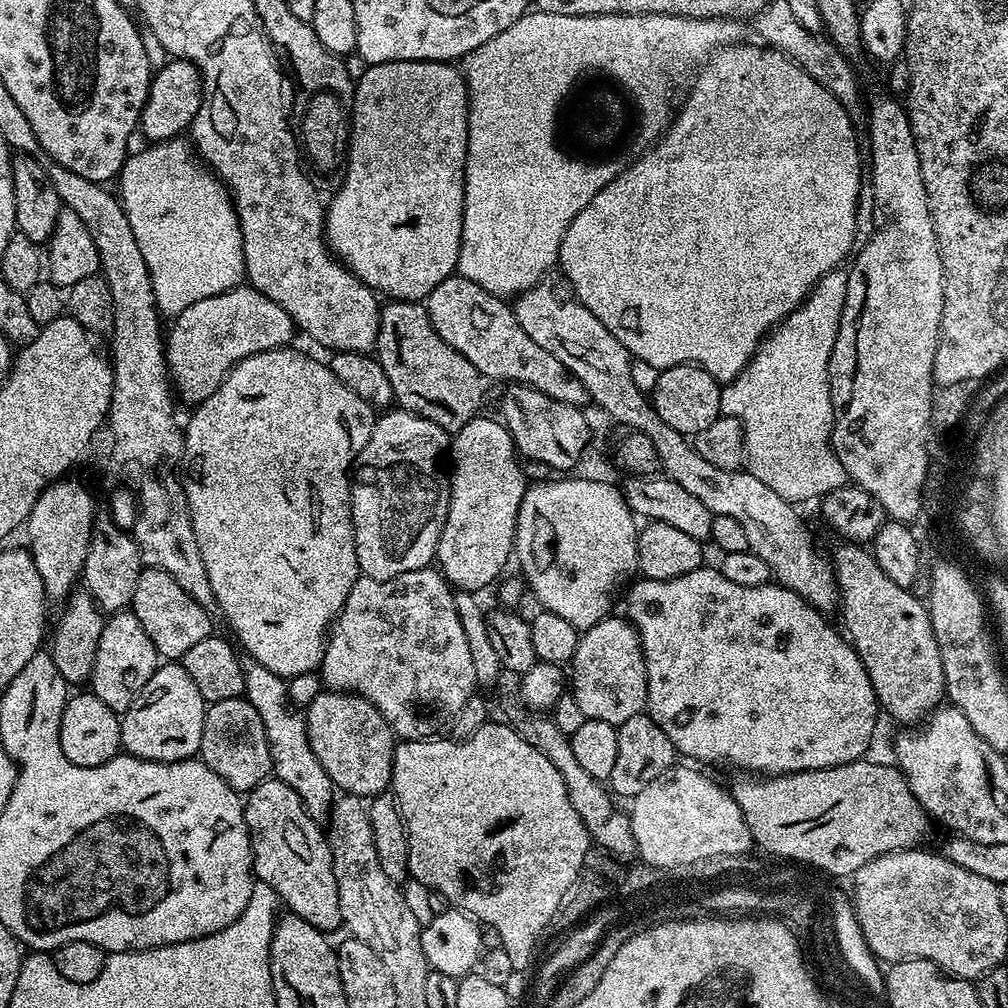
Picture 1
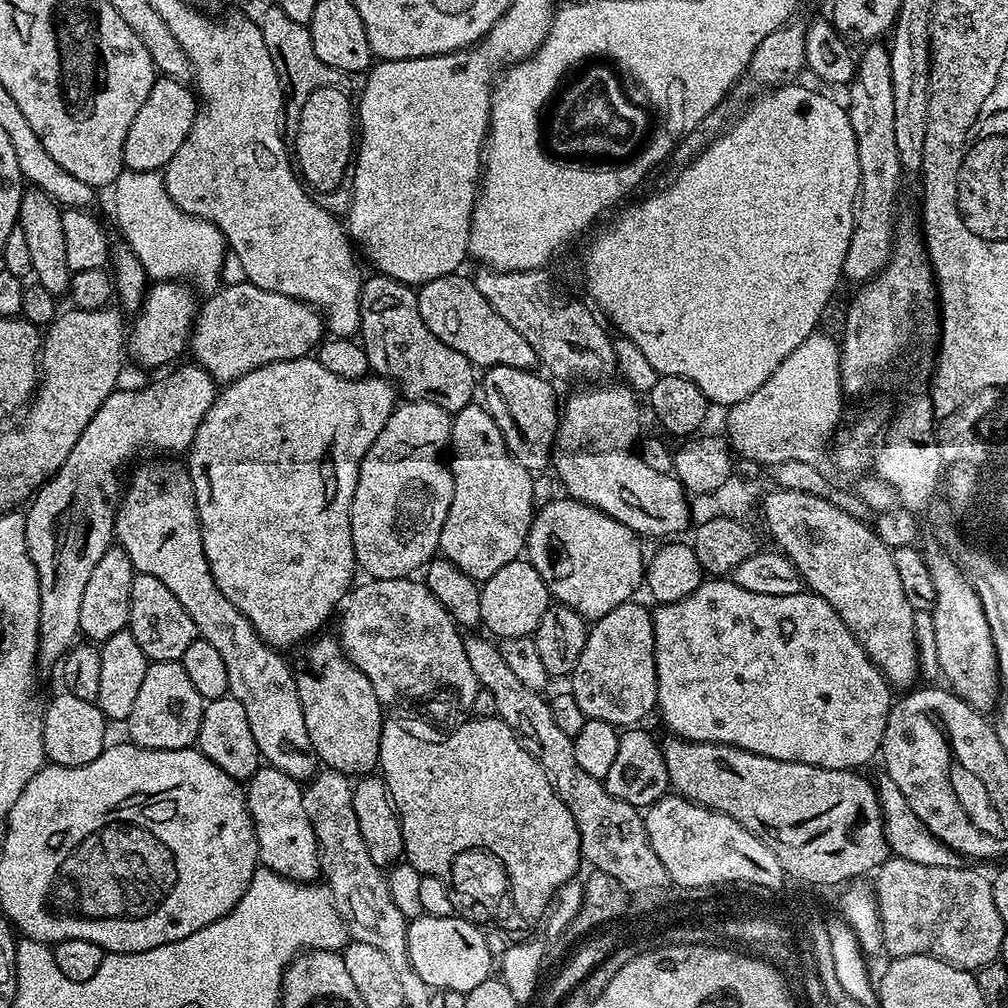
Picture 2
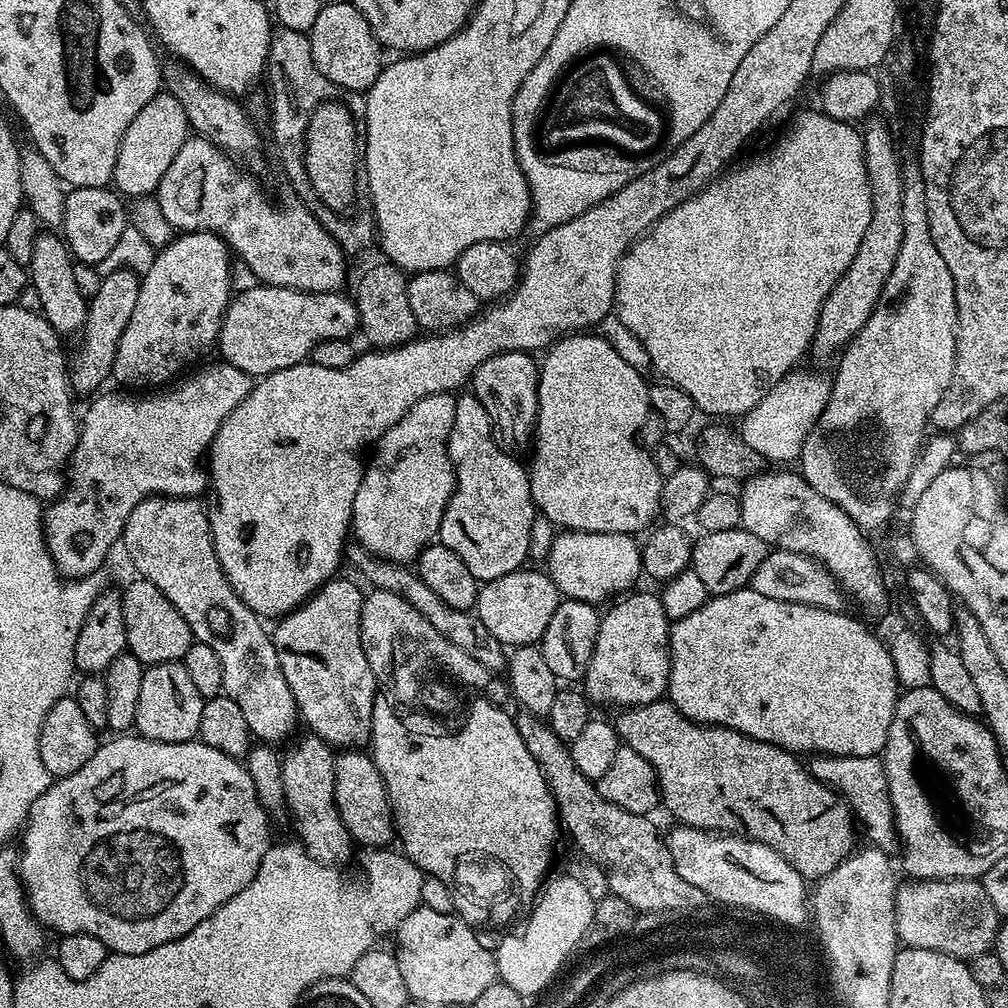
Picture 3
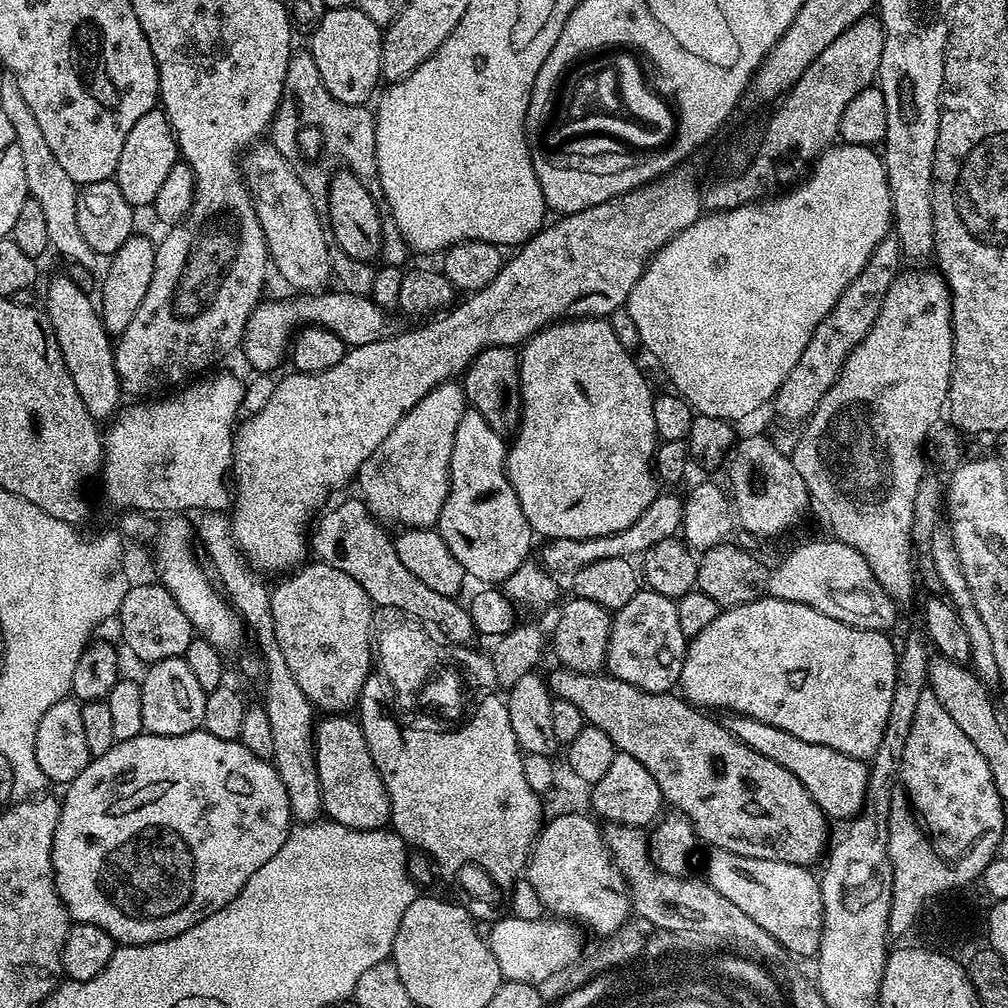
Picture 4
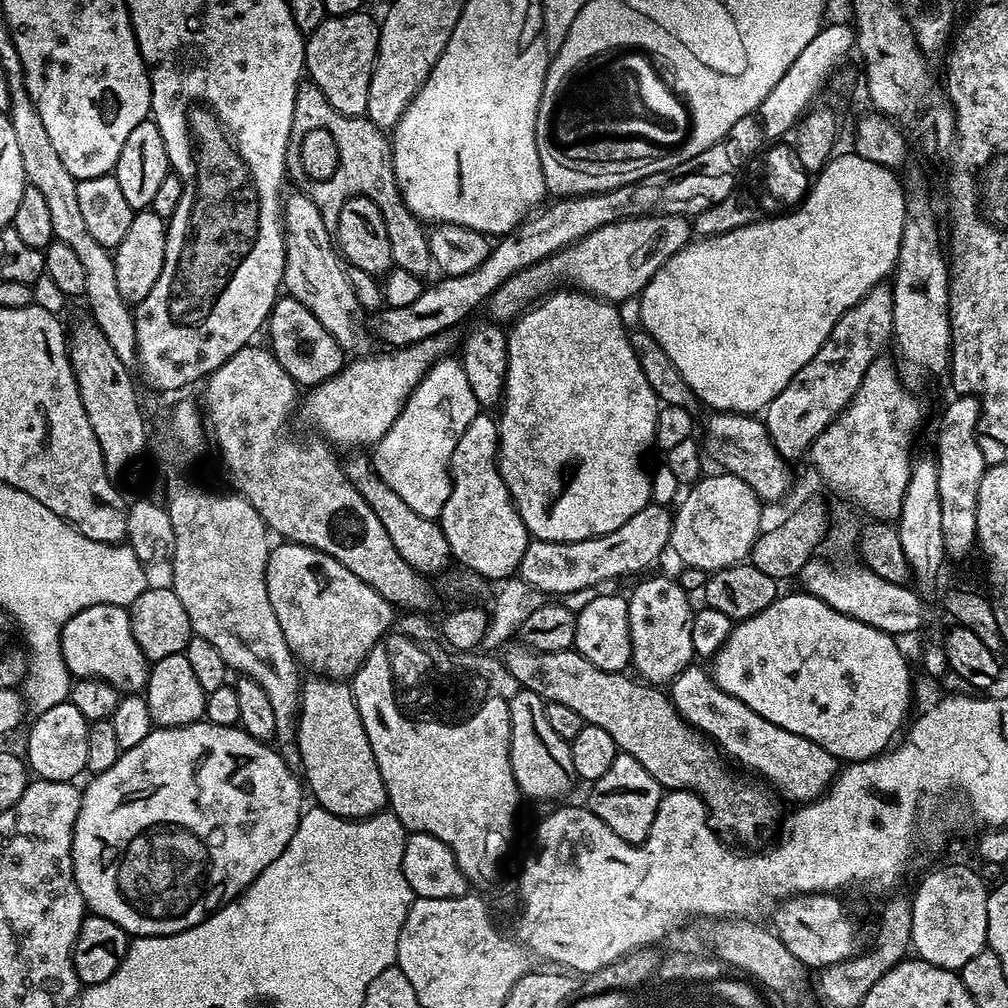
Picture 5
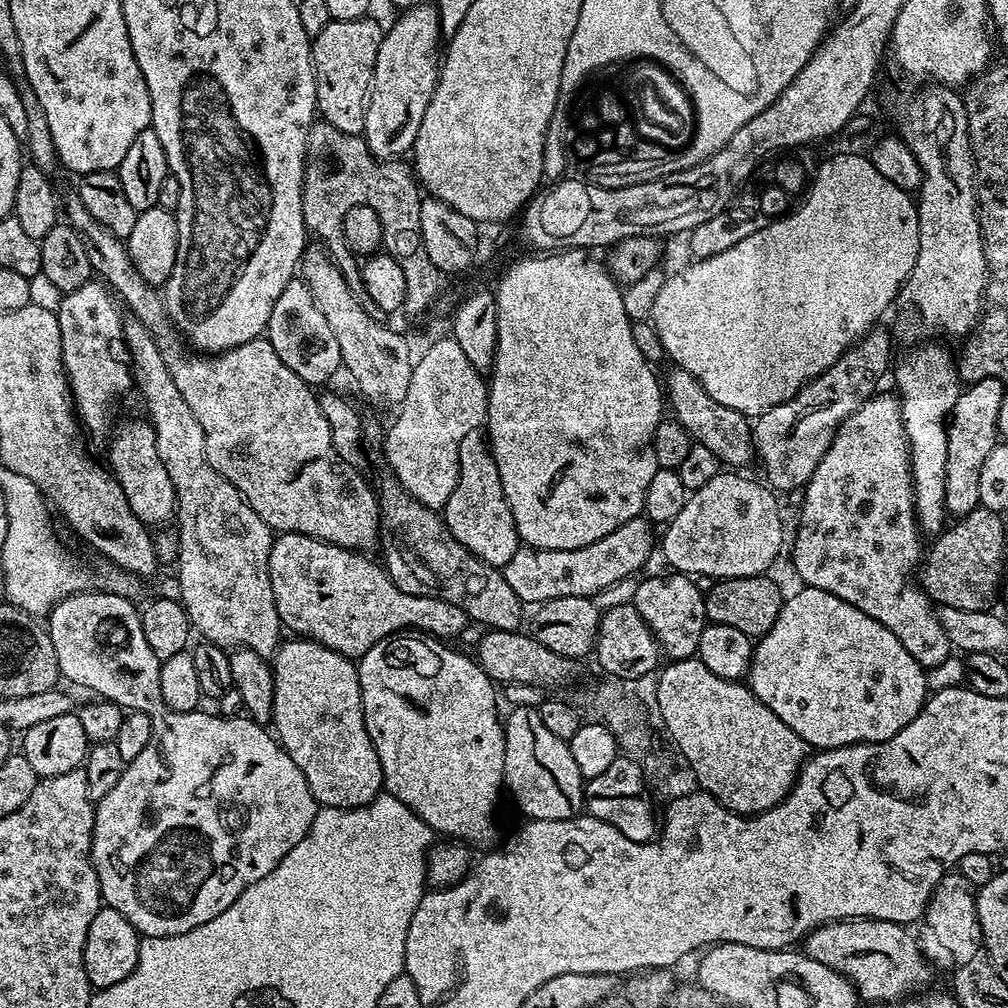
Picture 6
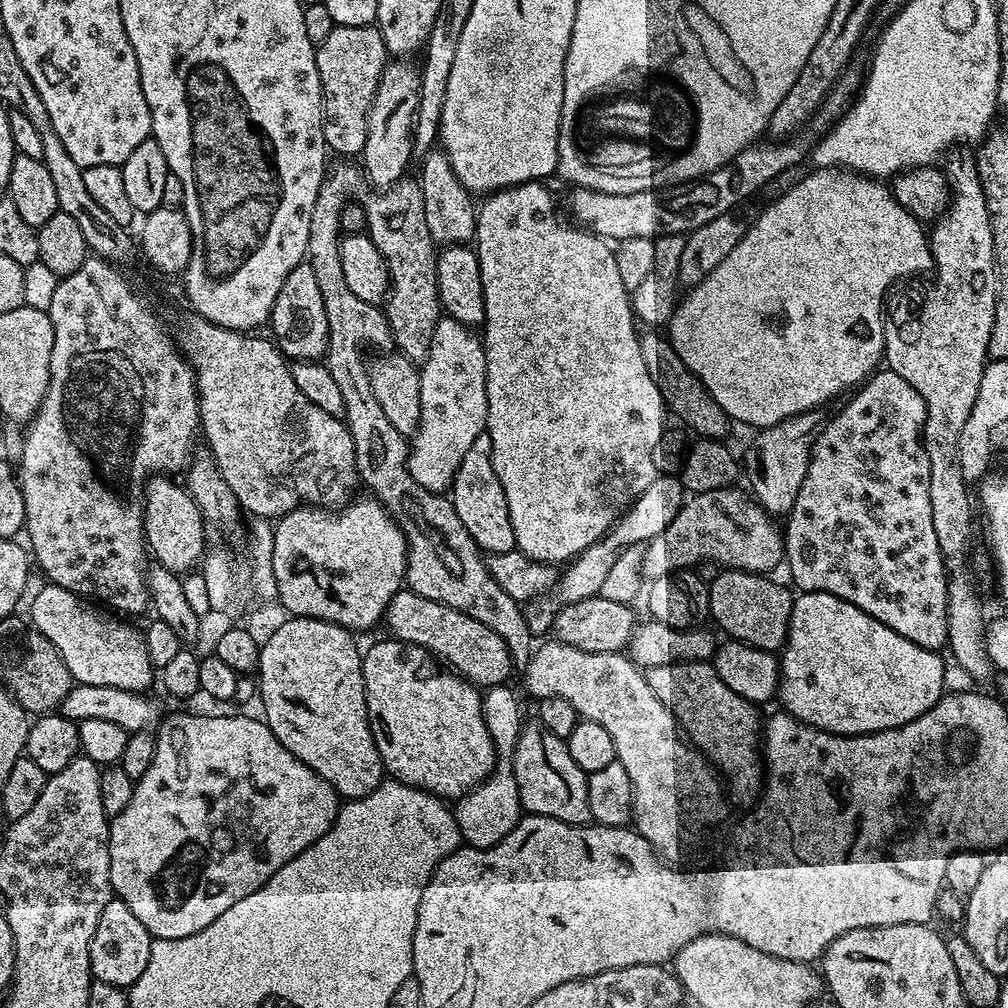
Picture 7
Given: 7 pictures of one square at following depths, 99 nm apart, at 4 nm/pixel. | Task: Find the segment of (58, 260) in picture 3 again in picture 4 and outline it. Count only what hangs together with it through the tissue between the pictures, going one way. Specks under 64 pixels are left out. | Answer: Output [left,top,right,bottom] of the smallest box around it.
[42,274,122,422]

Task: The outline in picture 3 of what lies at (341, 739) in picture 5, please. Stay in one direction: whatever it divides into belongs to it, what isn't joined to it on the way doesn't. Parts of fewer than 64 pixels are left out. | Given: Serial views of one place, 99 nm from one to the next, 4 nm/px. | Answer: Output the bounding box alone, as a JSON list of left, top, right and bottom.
[334,750,394,850]

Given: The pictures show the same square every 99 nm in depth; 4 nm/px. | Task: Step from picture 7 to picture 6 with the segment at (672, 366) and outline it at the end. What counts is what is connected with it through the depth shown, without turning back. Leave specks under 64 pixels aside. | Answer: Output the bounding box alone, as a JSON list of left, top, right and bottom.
[662,367,754,466]

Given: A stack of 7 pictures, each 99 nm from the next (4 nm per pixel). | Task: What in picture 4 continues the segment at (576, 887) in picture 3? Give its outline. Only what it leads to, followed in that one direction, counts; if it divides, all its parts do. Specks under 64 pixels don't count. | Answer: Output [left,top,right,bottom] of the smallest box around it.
[487,916,582,985]

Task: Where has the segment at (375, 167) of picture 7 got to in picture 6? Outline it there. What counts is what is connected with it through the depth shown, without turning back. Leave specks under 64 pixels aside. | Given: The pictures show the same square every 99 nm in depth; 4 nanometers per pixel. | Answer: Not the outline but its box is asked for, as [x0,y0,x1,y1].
[362,2,442,159]

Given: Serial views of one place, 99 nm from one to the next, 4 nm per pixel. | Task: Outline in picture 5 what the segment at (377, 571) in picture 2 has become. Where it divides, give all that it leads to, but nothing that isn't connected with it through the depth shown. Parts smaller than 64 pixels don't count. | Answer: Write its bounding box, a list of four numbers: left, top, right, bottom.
[370,359,481,521]

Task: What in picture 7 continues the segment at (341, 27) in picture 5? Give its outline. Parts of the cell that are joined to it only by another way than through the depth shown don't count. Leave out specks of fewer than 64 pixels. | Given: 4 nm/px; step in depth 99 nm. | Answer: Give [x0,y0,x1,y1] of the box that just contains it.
[316,26,390,158]

